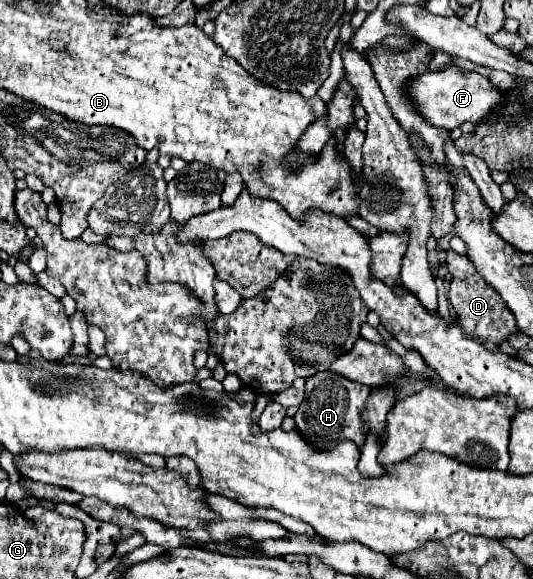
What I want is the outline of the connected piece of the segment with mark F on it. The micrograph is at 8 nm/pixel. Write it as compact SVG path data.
M448 65L448 69L438 69L436 73L424 73L424 77L416 77L416 81L408 85L408 97L412 97L412 105L420 109L420 117L424 117L430 125L446 131L460 127L464 121L484 121L500 103L500 91L486 77L474 71L462 71L456 65Z

